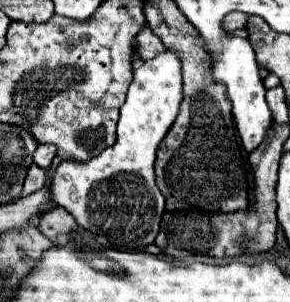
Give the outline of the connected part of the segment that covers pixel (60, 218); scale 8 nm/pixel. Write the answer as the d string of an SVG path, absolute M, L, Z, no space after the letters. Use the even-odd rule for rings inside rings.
M52 207L48 211L44 211L40 215L40 221L38 221L38 229L40 233L44 233L50 241L56 243L56 237L60 233L68 235L72 231L72 227L76 225L74 217L66 211L66 209L60 209L60 207Z

